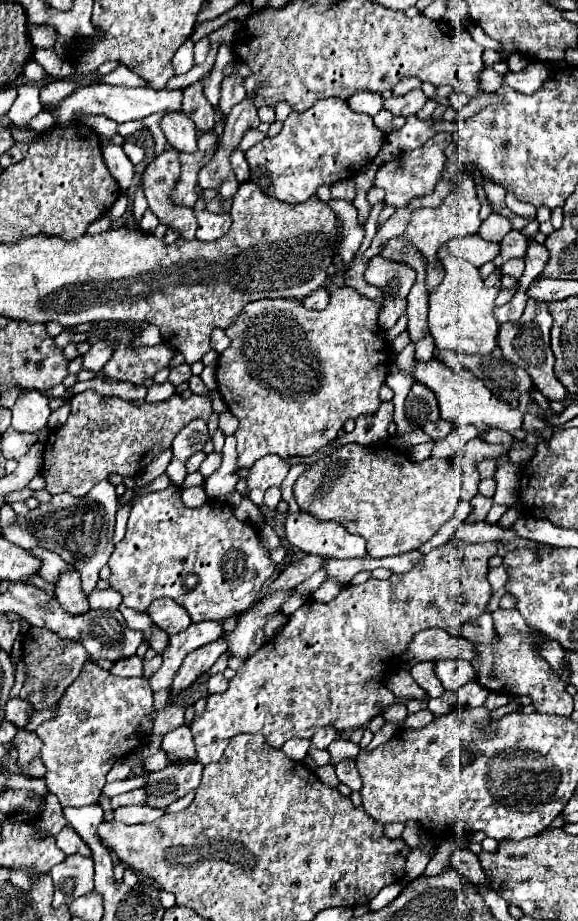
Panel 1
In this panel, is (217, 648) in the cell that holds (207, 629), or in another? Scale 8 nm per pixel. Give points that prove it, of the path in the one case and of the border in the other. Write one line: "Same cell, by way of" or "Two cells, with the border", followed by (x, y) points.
Two cells, with the border (169, 690), (184, 658), (187, 658), (190, 652), (223, 637)

